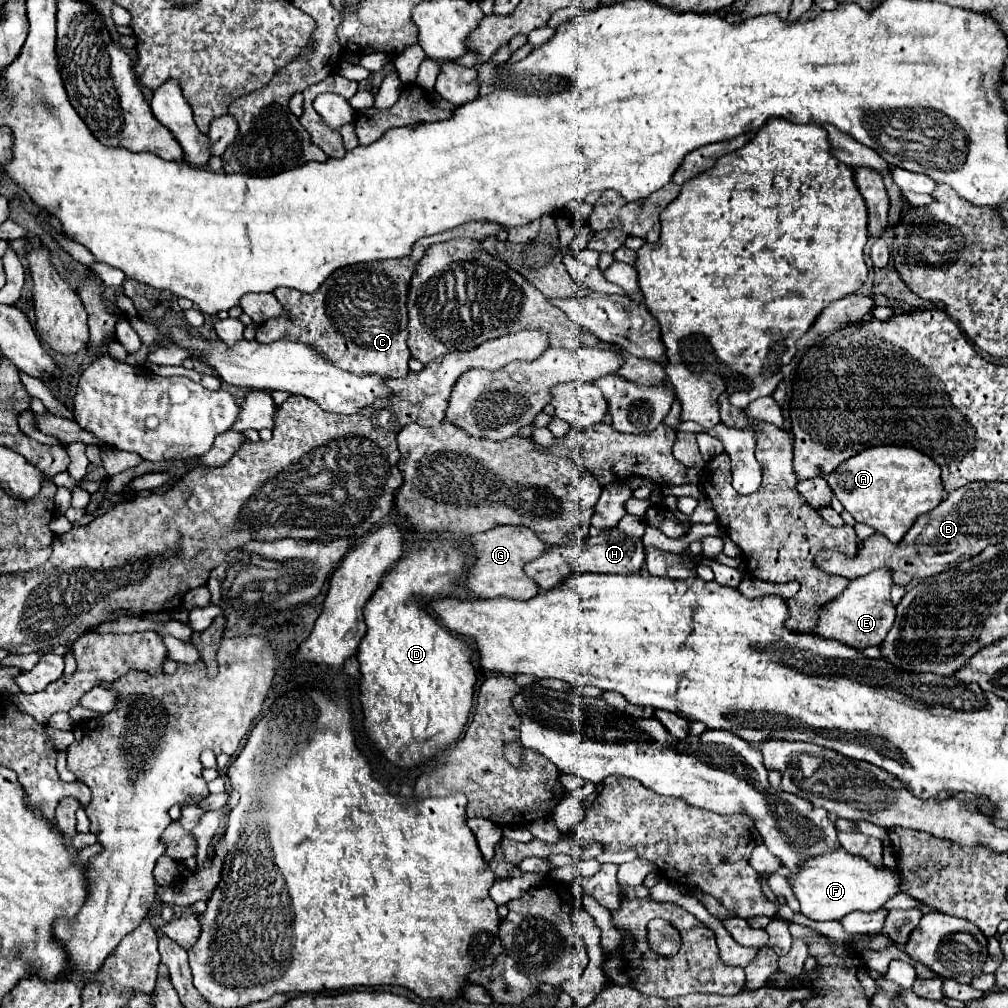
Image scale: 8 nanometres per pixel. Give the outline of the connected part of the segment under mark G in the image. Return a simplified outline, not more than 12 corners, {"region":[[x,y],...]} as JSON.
{"region":[[521,525],[471,537],[477,561],[467,589],[479,597],[531,599],[523,571],[545,545]]}

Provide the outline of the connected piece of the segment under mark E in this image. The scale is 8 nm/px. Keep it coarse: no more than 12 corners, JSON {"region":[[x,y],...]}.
{"region":[[889,571],[853,579],[819,609],[813,633],[855,649],[895,621]]}

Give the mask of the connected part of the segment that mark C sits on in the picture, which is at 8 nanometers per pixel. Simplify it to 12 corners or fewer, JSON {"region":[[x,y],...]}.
{"region":[[429,245],[333,271],[315,293],[279,287],[289,311],[259,343],[297,341],[355,375],[405,377],[407,289]]}

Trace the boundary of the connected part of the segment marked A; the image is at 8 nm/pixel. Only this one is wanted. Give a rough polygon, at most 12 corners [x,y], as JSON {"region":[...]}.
{"region":[[913,447],[861,451],[827,483],[857,523],[899,543],[943,501]]}

